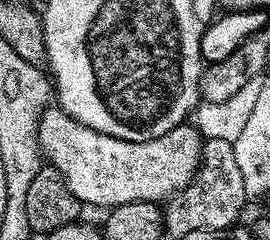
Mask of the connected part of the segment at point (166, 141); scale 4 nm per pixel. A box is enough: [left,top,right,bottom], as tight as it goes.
[37,106,201,210]

